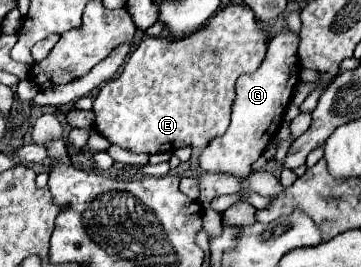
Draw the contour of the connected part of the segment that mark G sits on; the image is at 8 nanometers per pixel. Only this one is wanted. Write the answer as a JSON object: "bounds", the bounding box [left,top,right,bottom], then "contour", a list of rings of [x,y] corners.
{"bounds":[200,33,300,179],"contour":[[[284,33],[274,35],[268,43],[266,57],[262,65],[248,75],[240,75],[236,83],[236,99],[232,105],[232,123],[228,131],[220,137],[214,137],[208,147],[200,155],[200,167],[208,173],[226,173],[234,175],[238,179],[246,179],[252,173],[252,163],[260,157],[266,143],[274,137],[274,133],[268,133],[272,125],[280,125],[282,113],[290,103],[290,95],[294,91],[294,85],[298,83],[300,63],[298,63],[298,35]]]}

